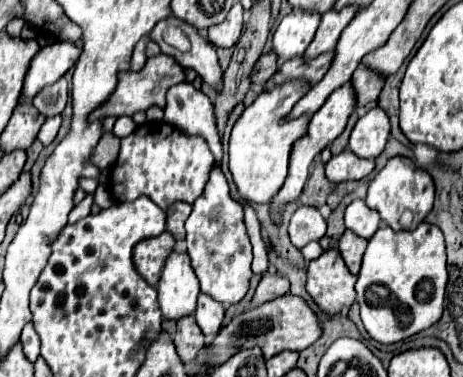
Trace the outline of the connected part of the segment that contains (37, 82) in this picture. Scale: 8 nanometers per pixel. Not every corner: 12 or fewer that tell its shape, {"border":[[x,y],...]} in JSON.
{"border":[[71,41],[39,49],[25,75],[21,101],[75,65],[81,49]]}

